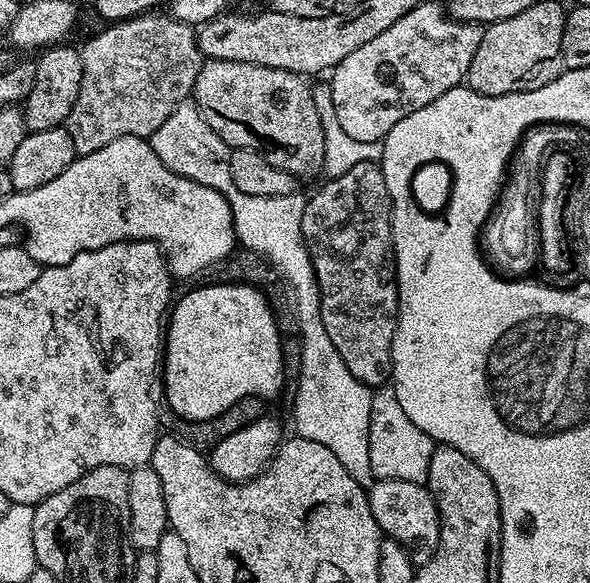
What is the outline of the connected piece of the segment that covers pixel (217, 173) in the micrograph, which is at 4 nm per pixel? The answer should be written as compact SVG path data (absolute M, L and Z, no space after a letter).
M189 100L178 104L170 116L154 132L150 139L154 153L157 154L158 160L166 164L170 172L178 176L186 176L206 188L214 188L230 204L232 213L232 227L236 232L236 241L241 247L258 256L262 256L268 261L269 266L277 275L280 274L288 281L288 286L292 289L292 298L296 301L296 326L300 329L298 341L300 343L300 368L296 382L296 399L292 402L292 422L296 425L295 433L306 440L314 440L314 444L323 444L329 452L334 452L334 456L341 462L342 468L358 480L362 487L372 485L372 469L370 468L370 408L372 407L373 387L362 384L350 368L338 356L338 348L334 348L330 335L326 333L326 324L322 324L320 315L320 289L318 280L314 276L314 264L310 260L310 252L304 243L302 236L302 212L306 201L303 193L297 192L287 194L281 198L271 198L270 196L250 196L250 192L242 192L238 184L234 184L234 175L230 173L230 156L233 147L230 147L221 140L206 124L202 112L196 107L195 101Z

